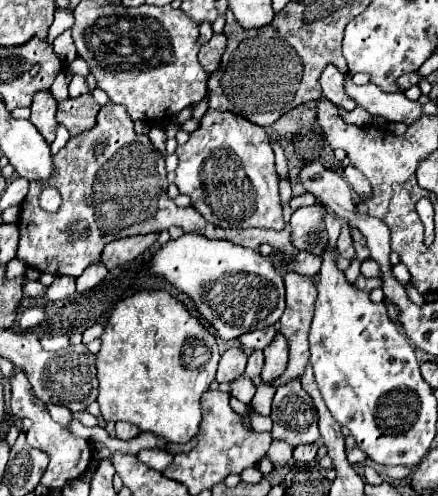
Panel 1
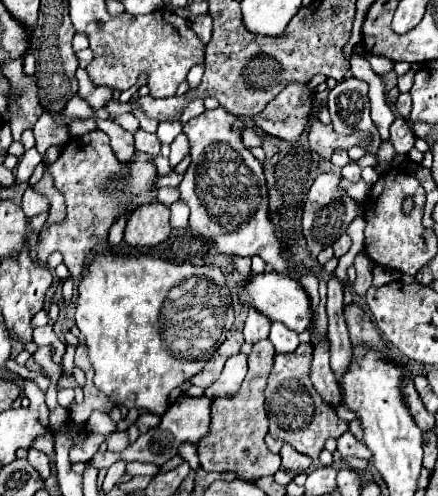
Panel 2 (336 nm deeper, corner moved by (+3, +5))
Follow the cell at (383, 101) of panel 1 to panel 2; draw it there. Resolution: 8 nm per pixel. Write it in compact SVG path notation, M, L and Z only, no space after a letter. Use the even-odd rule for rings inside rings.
M399 94L397 98L397 104L395 104L395 110L399 116L403 116L405 120L409 120L409 110L411 110L411 94Z

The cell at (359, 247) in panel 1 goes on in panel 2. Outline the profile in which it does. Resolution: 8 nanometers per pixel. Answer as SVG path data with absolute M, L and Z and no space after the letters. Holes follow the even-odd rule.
M351 160L347 166L343 166L341 174L343 174L343 178L347 178L351 182L357 182L361 178L361 166L355 160Z

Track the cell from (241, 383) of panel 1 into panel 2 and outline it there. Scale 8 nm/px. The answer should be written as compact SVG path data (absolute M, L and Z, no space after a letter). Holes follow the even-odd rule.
M245 354L231 356L223 366L221 376L209 388L205 388L203 396L211 398L211 400L213 398L231 398L233 394L237 394L245 374L247 374L247 356Z

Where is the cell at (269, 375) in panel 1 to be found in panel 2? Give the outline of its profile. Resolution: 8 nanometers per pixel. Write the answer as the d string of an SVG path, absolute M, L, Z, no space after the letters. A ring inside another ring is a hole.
M261 340L253 346L253 352L247 356L249 372L241 384L241 390L233 398L217 398L211 406L211 424L209 434L201 438L197 444L199 448L199 462L201 468L207 472L233 472L241 480L257 480L263 476L273 476L279 466L279 454L269 452L265 446L267 436L267 414L265 414L265 386L269 372L273 368L275 348L269 340Z

